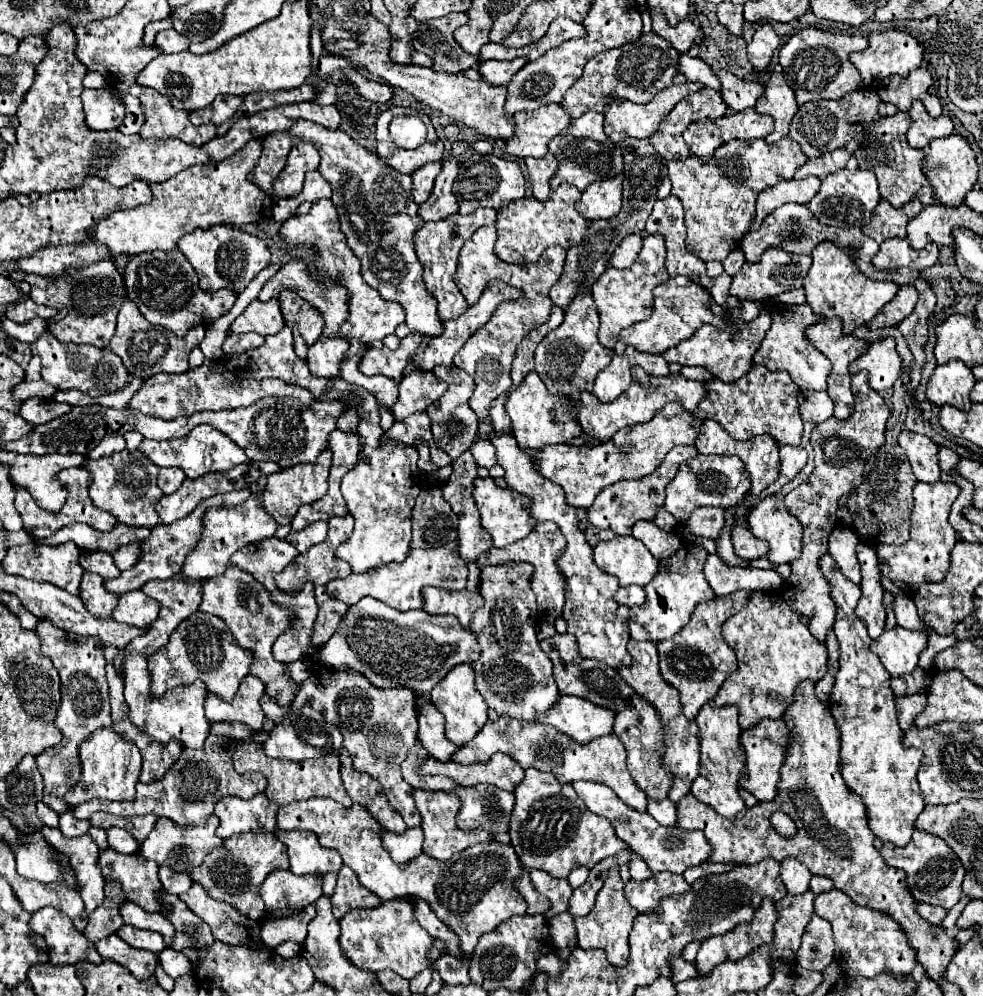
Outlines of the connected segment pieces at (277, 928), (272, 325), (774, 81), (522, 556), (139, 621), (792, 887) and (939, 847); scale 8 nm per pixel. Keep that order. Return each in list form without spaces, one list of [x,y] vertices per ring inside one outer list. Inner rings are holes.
[[[309,905],[302,915],[270,919],[270,921],[266,919],[262,921],[262,941],[272,949],[284,941],[294,941],[302,945],[307,936],[308,921],[315,915],[314,905]]]
[[[274,297],[266,303],[252,301],[246,311],[232,323],[230,331],[234,333],[260,333],[260,335],[274,335],[284,327],[284,317],[280,311],[280,301]]]
[[[772,73],[770,81],[766,83],[764,95],[758,99],[756,107],[758,113],[772,115],[774,117],[774,131],[766,137],[768,143],[776,143],[784,137],[788,137],[792,115],[796,115],[798,105],[794,99],[794,91],[786,85],[782,73]]]
[[[550,521],[536,523],[536,529],[526,539],[520,539],[504,549],[490,549],[488,553],[484,553],[480,557],[480,567],[484,567],[484,563],[488,563],[488,565],[504,565],[504,563],[514,563],[514,561],[532,563],[534,565],[532,591],[538,599],[540,617],[546,617],[548,623],[554,623],[562,615],[564,593],[566,593],[566,579],[564,579],[564,575],[560,575],[560,569],[556,567],[556,557],[560,557],[564,545],[566,545],[566,539],[564,539],[560,527],[556,527],[556,523],[550,523]]]
[[[128,591],[128,595],[120,595],[112,617],[132,627],[148,627],[152,621],[158,619],[158,613],[160,603],[156,603],[142,591]]]
[[[786,859],[780,865],[780,879],[784,881],[788,895],[802,895],[810,889],[808,883],[812,879],[812,873],[800,861]]]
[[[914,829],[914,835],[912,835],[912,839],[906,847],[896,847],[892,843],[882,843],[880,855],[888,865],[906,871],[908,889],[910,889],[910,895],[916,901],[924,901],[924,903],[930,903],[930,905],[940,905],[946,911],[952,909],[958,903],[958,899],[962,895],[960,887],[962,887],[962,879],[964,879],[966,871],[964,871],[958,855],[938,835]]]

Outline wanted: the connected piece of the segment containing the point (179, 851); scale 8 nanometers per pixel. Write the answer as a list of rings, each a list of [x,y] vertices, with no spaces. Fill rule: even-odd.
[[[210,815],[206,825],[202,825],[202,827],[182,827],[182,825],[172,823],[170,819],[160,817],[156,821],[156,827],[150,831],[148,839],[140,845],[140,853],[146,859],[156,861],[158,865],[168,865],[174,871],[184,871],[186,875],[190,875],[192,869],[198,867],[210,851],[224,845],[224,839],[216,835],[218,825],[220,825],[220,819],[216,819],[216,815]]]

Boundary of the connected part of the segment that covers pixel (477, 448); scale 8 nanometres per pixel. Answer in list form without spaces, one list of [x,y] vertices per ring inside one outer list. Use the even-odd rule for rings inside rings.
[[[476,441],[470,447],[470,451],[472,451],[472,455],[474,455],[474,459],[476,459],[476,463],[480,467],[490,469],[490,467],[496,465],[496,449],[492,447],[490,441]]]

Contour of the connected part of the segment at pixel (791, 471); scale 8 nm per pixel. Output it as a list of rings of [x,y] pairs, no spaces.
[[[782,445],[780,447],[780,477],[776,483],[772,483],[768,489],[762,491],[760,499],[764,499],[766,495],[772,495],[776,491],[780,491],[788,481],[792,481],[792,477],[806,465],[806,451],[802,445],[792,447],[792,445]]]

